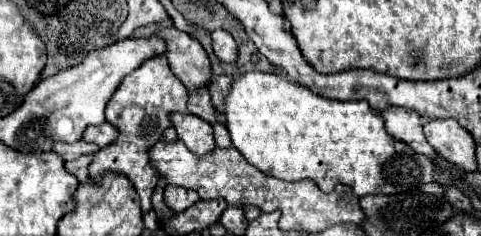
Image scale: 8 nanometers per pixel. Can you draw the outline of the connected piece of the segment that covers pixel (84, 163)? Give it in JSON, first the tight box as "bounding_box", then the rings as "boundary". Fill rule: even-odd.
{"bounding_box":[65,155,93,183],"boundary":[[[93,155],[77,157],[75,161],[65,163],[65,169],[67,169],[69,173],[73,173],[73,175],[79,179],[79,183],[85,183],[85,181],[89,179],[89,165],[91,165],[91,161],[93,161]]]}

